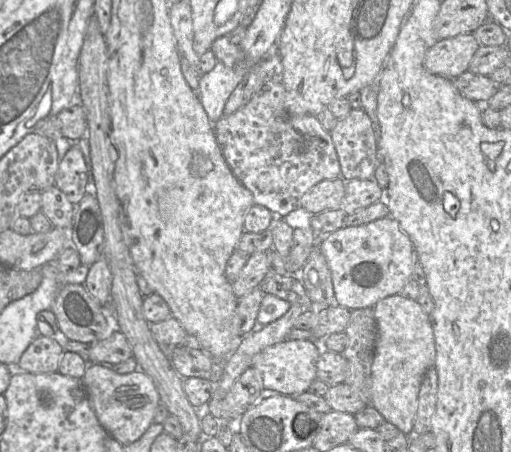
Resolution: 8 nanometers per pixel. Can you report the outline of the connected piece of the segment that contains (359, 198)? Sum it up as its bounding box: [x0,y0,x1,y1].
[340,178,383,214]

